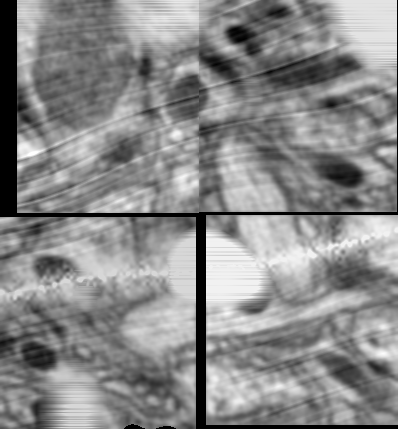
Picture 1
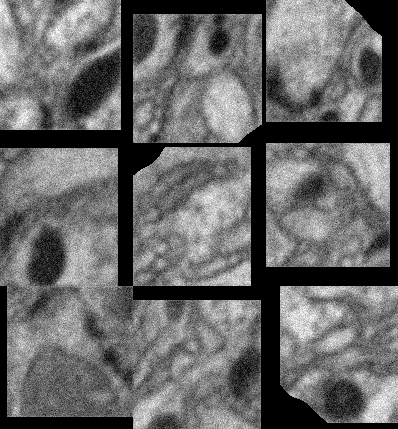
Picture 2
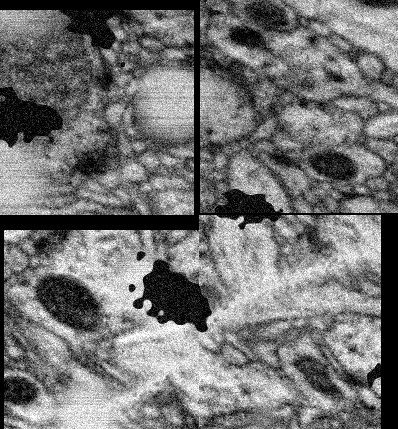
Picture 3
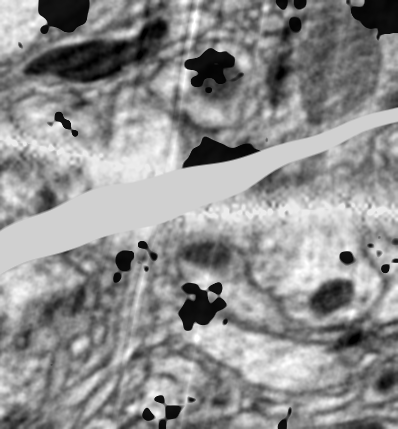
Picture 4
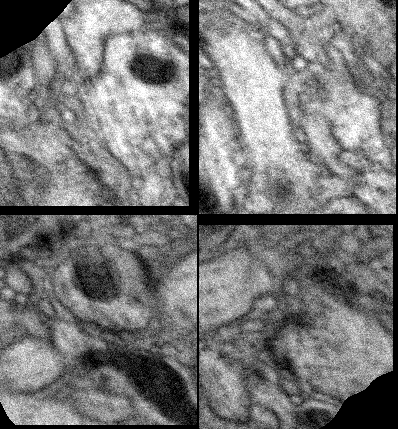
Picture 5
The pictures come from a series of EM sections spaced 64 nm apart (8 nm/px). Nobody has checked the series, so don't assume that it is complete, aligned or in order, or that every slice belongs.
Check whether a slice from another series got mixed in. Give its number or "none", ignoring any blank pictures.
none

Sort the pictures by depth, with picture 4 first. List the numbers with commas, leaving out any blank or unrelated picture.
4, 5, 2, 1, 3

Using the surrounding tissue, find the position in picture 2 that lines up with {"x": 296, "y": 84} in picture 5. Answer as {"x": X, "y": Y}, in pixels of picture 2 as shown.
{"x": 181, "y": 266}

